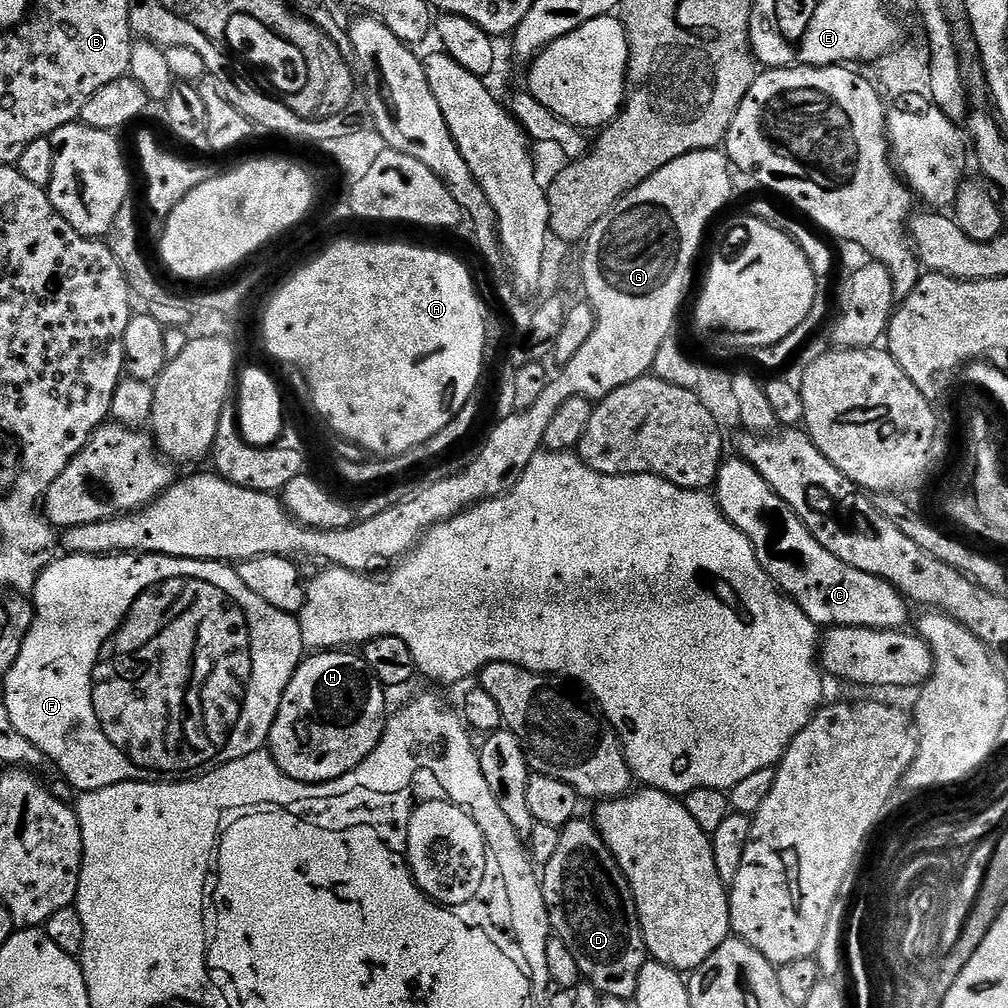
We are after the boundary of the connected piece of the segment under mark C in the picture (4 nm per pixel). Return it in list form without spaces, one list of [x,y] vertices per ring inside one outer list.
[[[739,458],[725,459],[716,476],[714,495],[726,519],[750,538],[754,554],[772,583],[795,600],[816,625],[882,630],[900,630],[907,625],[904,623],[908,620],[910,604],[894,585],[830,554],[796,517],[794,510],[770,490],[766,478],[754,466]]]

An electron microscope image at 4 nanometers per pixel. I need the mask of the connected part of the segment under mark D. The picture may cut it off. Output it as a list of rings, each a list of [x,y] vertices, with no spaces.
[[[577,818],[560,829],[558,850],[555,851],[554,858],[550,858],[550,862],[542,868],[542,885],[551,931],[560,936],[566,946],[570,946],[570,954],[574,954],[574,962],[578,962],[581,977],[593,984],[597,992],[604,996],[635,1001],[638,974],[642,974],[642,966],[650,959],[648,947],[628,879],[622,874],[618,862],[610,854],[606,842],[596,831],[596,825],[591,819]]]

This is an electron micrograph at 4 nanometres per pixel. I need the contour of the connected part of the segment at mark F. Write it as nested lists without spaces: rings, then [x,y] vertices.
[[[71,554],[61,555],[53,560],[46,570],[38,578],[36,588],[30,593],[32,601],[32,625],[26,634],[26,642],[22,642],[22,650],[18,654],[18,662],[10,666],[10,670],[2,677],[4,692],[2,698],[6,702],[6,710],[10,714],[10,722],[14,722],[14,730],[22,734],[37,750],[44,755],[45,761],[50,762],[64,775],[64,780],[72,788],[77,788],[77,793],[93,792],[102,790],[106,786],[115,784],[124,784],[128,780],[151,780],[153,782],[175,782],[177,780],[194,780],[197,776],[203,776],[206,772],[211,772],[214,768],[220,768],[224,764],[234,762],[238,758],[246,758],[246,754],[254,754],[261,751],[267,745],[268,735],[274,726],[274,718],[278,714],[278,706],[282,702],[282,694],[286,694],[286,686],[290,686],[290,678],[294,678],[296,667],[300,665],[301,660],[305,659],[306,649],[302,642],[302,630],[300,621],[291,612],[274,610],[246,582],[242,582],[239,571],[231,563],[222,560],[187,560],[177,556],[161,556],[159,554],[113,554],[111,556],[73,556]]]

